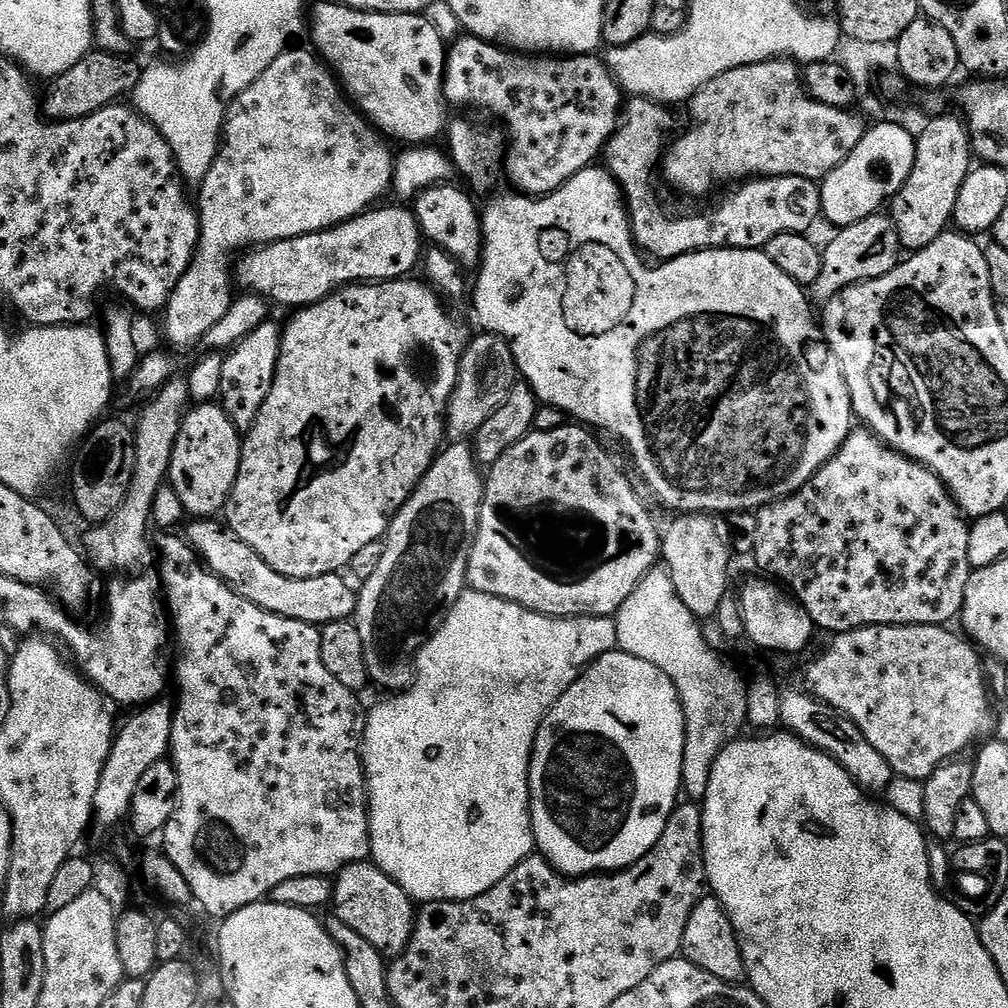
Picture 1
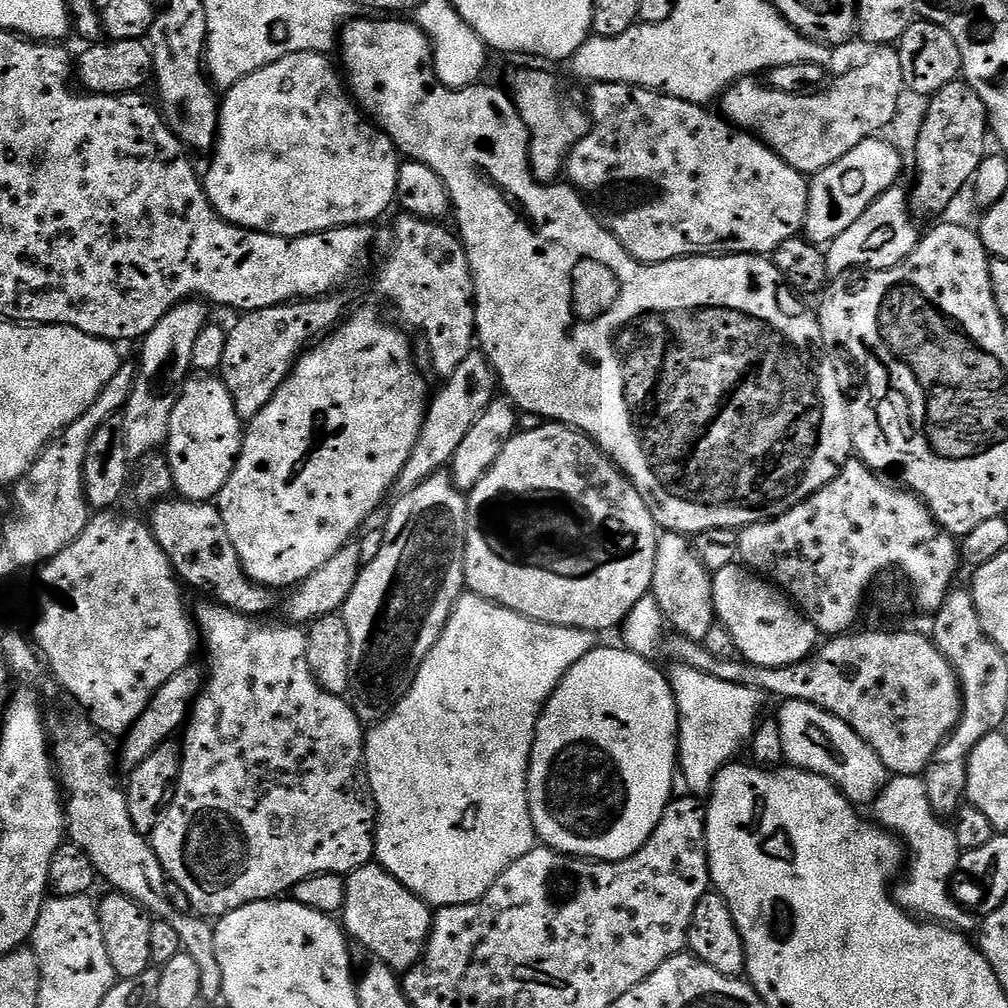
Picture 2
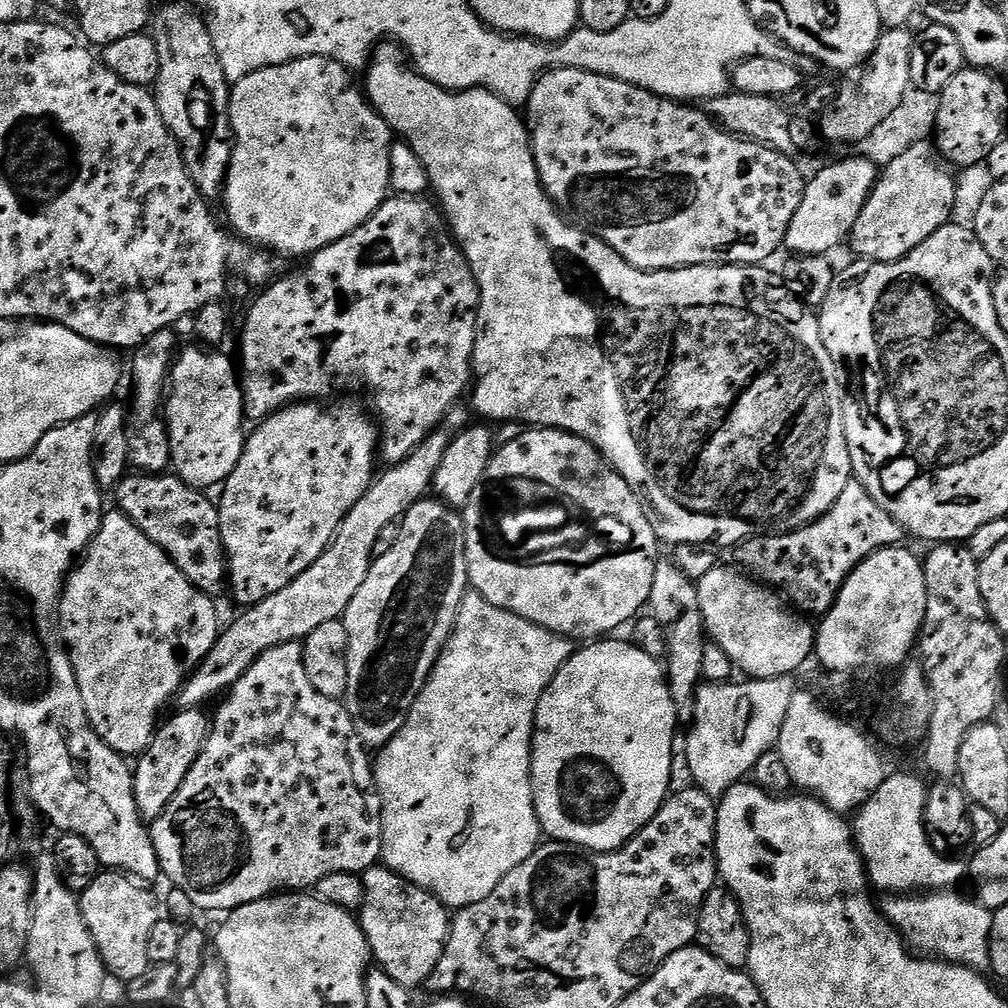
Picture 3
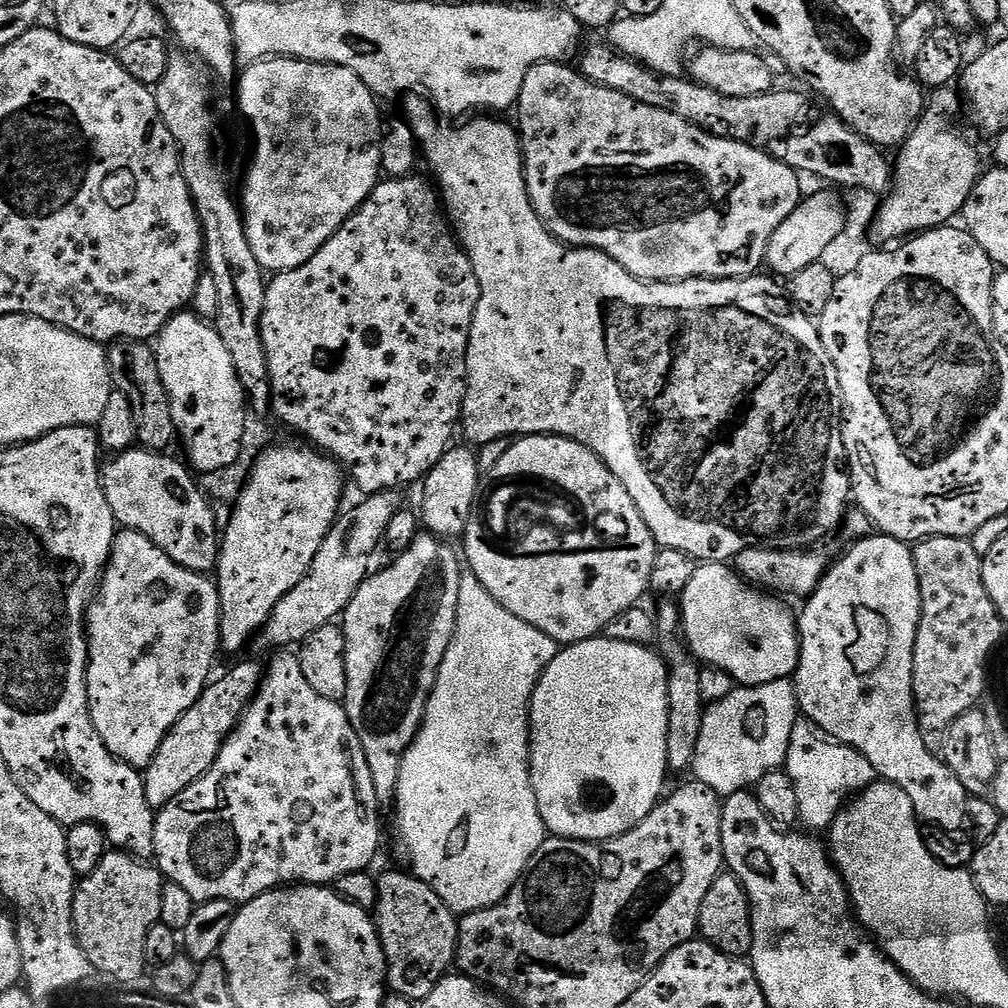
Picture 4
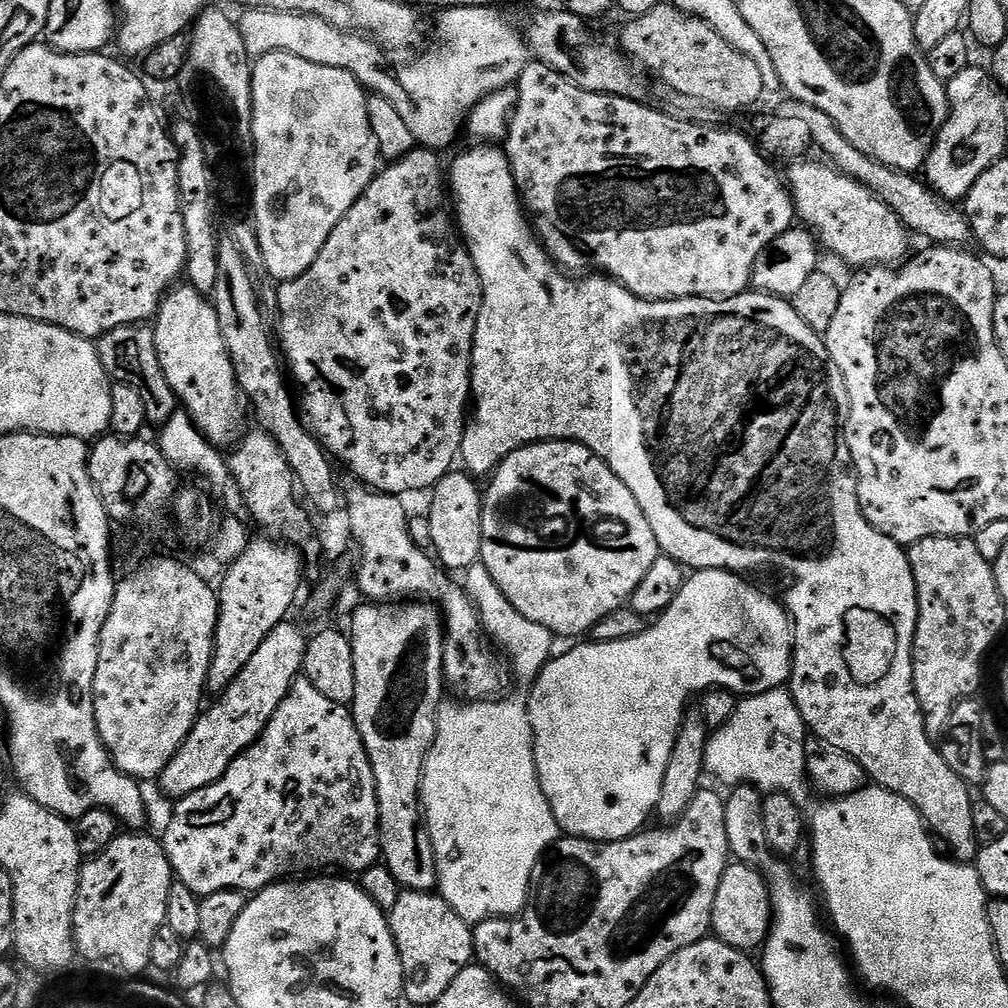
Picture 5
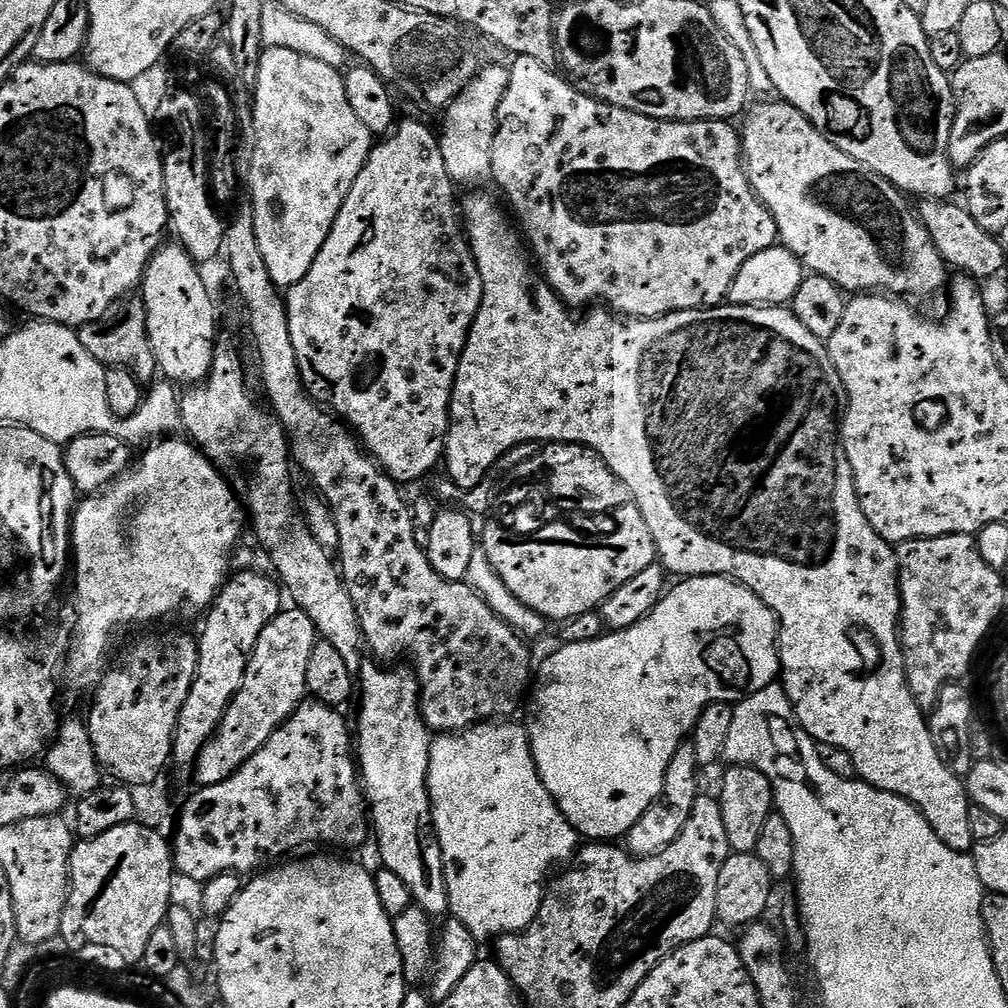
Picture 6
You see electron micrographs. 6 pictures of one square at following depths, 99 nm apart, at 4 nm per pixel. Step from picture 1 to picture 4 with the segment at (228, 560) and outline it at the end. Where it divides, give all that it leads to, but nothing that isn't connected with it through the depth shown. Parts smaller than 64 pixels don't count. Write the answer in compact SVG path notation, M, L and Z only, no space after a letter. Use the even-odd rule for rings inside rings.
M134 447L119 453L115 458L103 465L102 479L106 502L110 502L110 510L114 514L117 525L129 532L140 532L158 550L162 550L178 566L191 572L212 574L220 561L221 525L216 522L216 509L213 501L202 491L193 469L183 459L175 460L167 451L152 452L148 448Z

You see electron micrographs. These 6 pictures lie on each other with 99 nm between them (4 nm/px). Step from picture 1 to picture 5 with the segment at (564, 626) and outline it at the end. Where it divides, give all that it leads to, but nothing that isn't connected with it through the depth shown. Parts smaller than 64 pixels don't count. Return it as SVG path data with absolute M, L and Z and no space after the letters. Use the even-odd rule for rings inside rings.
M479 562L471 564L463 576L462 587L468 593L468 597L472 599L473 606L478 610L485 637L501 653L505 652L503 655L506 657L506 664L511 675L515 679L517 676L524 683L524 686L530 686L554 655L552 629L538 626L536 620L525 618L518 610L514 610L514 606L506 598L504 589L498 586L498 582L494 578L490 578L488 565ZM527 699L504 700L469 700L467 702L441 703L436 713L436 737L432 743L432 751L428 753L424 763L424 773L420 776L420 807L422 820L426 825L426 838L432 843L432 856L436 859L436 882L439 895L468 924L475 926L495 916L518 916L528 900L530 878L538 861L544 853L561 839L562 833L554 818L554 810L550 810L550 802L546 802L546 794L542 794L542 786L538 782L538 770L534 762L534 746L532 745L532 727L528 717Z

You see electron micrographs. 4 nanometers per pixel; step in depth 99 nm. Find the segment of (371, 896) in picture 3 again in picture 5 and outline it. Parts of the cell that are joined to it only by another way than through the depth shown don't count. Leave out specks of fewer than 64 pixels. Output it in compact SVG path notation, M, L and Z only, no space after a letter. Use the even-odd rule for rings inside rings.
M401 891L387 914L388 925L398 946L398 958L402 958L404 979L403 999L412 1004L430 1006L454 982L454 978L474 960L471 925L461 918L435 891Z

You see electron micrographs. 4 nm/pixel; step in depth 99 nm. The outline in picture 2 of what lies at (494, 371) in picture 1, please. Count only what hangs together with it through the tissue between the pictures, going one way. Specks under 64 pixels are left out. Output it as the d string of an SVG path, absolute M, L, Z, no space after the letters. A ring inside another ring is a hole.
M474 350L467 355L454 374L447 377L445 384L446 386L438 396L435 395L429 403L418 442L415 443L410 460L406 462L406 466L397 480L396 488L399 493L403 494L416 489L426 479L445 469L451 463L459 444L466 438L475 422L478 422L498 394L495 372L488 362L488 357L479 350Z

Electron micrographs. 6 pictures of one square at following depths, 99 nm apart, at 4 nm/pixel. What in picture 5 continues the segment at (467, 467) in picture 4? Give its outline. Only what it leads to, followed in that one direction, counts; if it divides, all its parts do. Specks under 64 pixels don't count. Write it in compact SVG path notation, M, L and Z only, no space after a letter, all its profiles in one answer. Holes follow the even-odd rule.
M453 470L439 480L431 491L432 501L428 504L426 515L430 524L430 538L437 561L445 569L460 568L466 570L471 564L477 563L482 546L482 492L476 489L477 481L467 471Z

